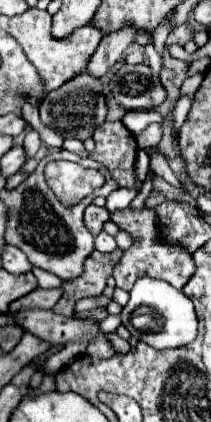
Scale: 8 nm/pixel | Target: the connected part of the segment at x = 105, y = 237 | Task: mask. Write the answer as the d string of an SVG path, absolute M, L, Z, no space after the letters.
M101 232L99 236L95 236L95 250L103 252L103 254L109 254L109 252L117 250L115 238L113 238L113 236L109 236L107 232Z

